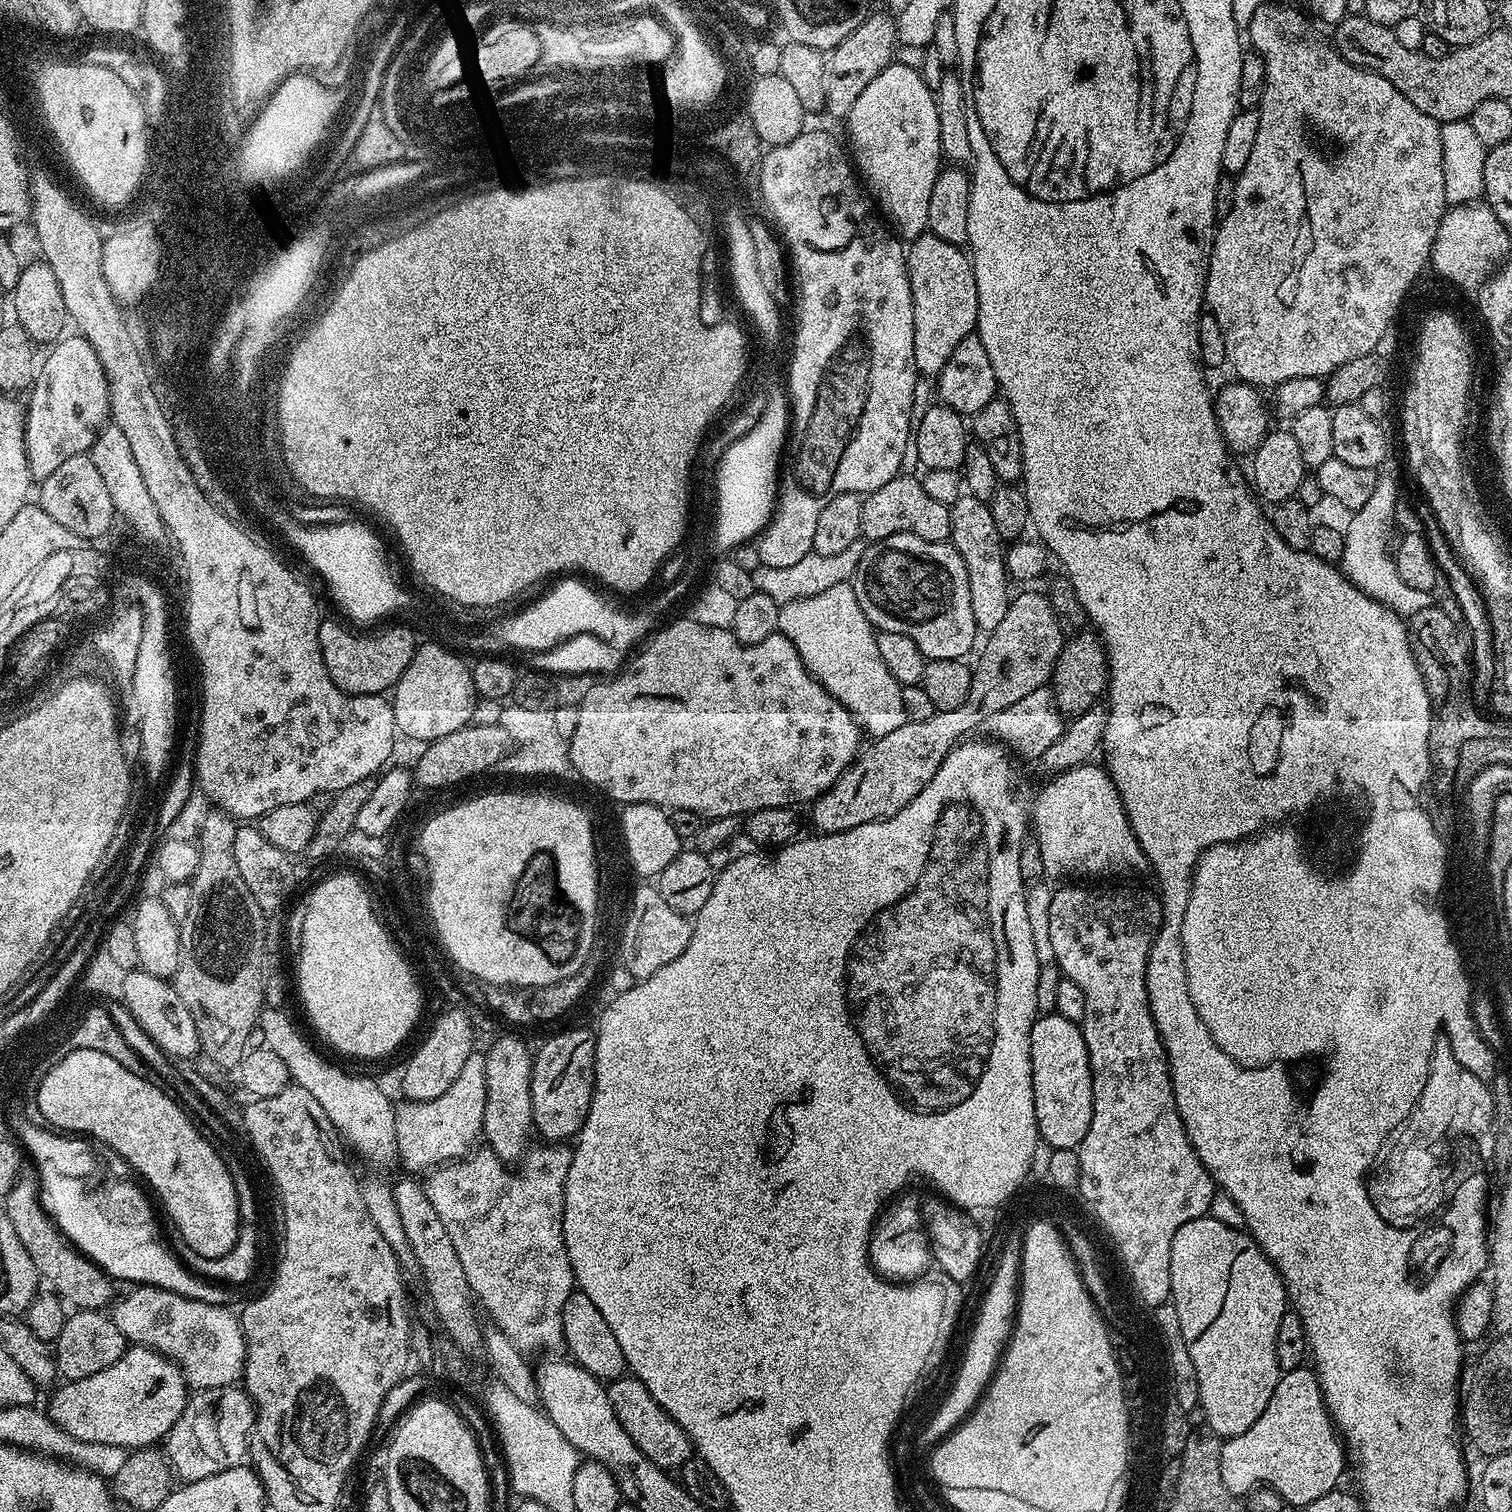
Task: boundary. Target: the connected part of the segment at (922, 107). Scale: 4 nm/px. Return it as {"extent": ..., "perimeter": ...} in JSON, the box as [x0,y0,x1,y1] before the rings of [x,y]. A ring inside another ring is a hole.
{"extent":[846,62,942,242],"perimeter":[[[897,62],[886,65],[882,74],[870,81],[862,94],[858,94],[854,106],[850,106],[846,123],[851,163],[874,204],[876,199],[875,207],[884,211],[883,219],[890,225],[891,231],[908,242],[924,235],[928,227],[926,213],[930,206],[930,190],[942,167],[942,153],[938,138],[936,98],[933,89],[928,87],[920,75],[920,69],[911,69]]]}

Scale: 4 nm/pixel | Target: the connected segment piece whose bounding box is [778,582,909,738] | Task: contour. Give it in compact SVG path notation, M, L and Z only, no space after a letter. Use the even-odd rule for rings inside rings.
M851 583L831 586L813 596L781 603L778 632L779 635L790 638L809 672L831 696L838 698L838 702L846 706L846 710L850 710L852 719L867 735L869 732L869 737L879 738L890 734L908 721L906 706L902 706L902 685L894 678L894 674L890 674L890 670L886 670L886 662L882 662L882 654L878 654L876 632L866 614L862 614L862 606L858 606L858 598Z

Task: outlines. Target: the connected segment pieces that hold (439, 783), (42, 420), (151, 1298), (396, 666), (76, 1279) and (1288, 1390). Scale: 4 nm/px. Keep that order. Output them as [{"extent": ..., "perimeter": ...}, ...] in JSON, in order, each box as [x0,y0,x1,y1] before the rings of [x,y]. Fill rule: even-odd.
[{"extent":[414,723,510,788],"perimeter":[[[474,723],[462,730],[454,730],[454,734],[446,734],[446,738],[438,738],[427,745],[428,748],[416,760],[414,780],[424,788],[448,788],[451,784],[460,784],[471,776],[480,776],[488,772],[510,748],[510,737],[507,727],[500,724],[478,726]]]},{"extent":[24,336,111,482],"perimeter":[[[72,336],[70,340],[61,339],[45,360],[43,357],[36,382],[27,393],[24,438],[29,469],[36,482],[50,478],[66,458],[85,455],[111,415],[104,367],[88,339]]]},{"extent":[110,1286,248,1390],"perimeter":[[[136,1286],[131,1290],[133,1292],[126,1293],[122,1300],[117,1299],[110,1308],[114,1326],[118,1326],[118,1330],[122,1330],[125,1341],[129,1345],[153,1348],[158,1354],[174,1361],[182,1370],[184,1381],[192,1390],[227,1388],[235,1385],[243,1377],[248,1342],[244,1339],[239,1315],[235,1311],[232,1313],[231,1307],[186,1298],[182,1294],[171,1292],[165,1288]]]},{"extent":[318,618,418,696],"perimeter":[[[328,618],[321,619],[318,642],[332,681],[349,696],[379,696],[395,689],[418,647],[417,633],[408,628],[392,628],[377,636],[359,636]]]},{"extent":[2,1175,113,1310],"perimeter":[[[20,1175],[6,1195],[2,1207],[14,1226],[14,1234],[18,1234],[18,1242],[26,1246],[26,1254],[30,1254],[30,1262],[34,1262],[41,1281],[55,1292],[65,1305],[76,1310],[104,1310],[113,1303],[113,1277],[84,1255],[60,1231],[56,1221],[44,1211],[40,1185],[35,1175]]]},{"extent":[1220,1367,1346,1506],"perimeter":[[[1311,1367],[1290,1370],[1281,1375],[1266,1410],[1250,1430],[1229,1436],[1220,1445],[1222,1450],[1222,1482],[1236,1497],[1247,1497],[1258,1487],[1273,1488],[1286,1502],[1303,1506],[1333,1491],[1344,1472],[1346,1448],[1342,1436],[1328,1415],[1320,1379]]]}]

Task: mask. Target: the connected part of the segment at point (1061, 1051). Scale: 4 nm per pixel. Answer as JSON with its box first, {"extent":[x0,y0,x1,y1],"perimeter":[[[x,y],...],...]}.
{"extent":[1030,1011,1094,1149],"perimeter":[[[1056,1011],[1037,1015],[1030,1030],[1030,1062],[1039,1139],[1053,1149],[1079,1149],[1086,1138],[1086,1130],[1090,1130],[1094,1110],[1092,1067],[1083,1027],[1070,1022],[1070,1018],[1062,1018]]]}

